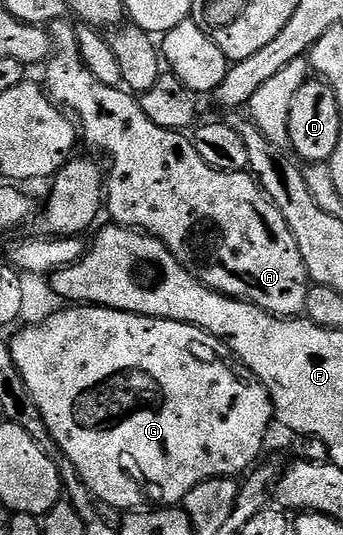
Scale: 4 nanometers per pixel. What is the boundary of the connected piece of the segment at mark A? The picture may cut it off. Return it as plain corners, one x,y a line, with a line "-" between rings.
60,19
51,25
51,55
44,65
43,84
54,104
70,113
77,112
76,119
82,133
101,132
101,148
113,163
107,168
103,193
107,216
109,212
113,219
110,221
161,240
196,280
224,296
247,300
272,316
300,317
305,311
311,287
309,271
303,262
303,254
299,254
291,226
287,226
283,214
279,214
277,207
269,201
256,176
248,171
224,172
207,166
207,162
199,158
188,135
155,126
155,122
143,114
140,99
124,87
103,86
103,82
99,82
99,78
95,78
93,71
85,65
79,36
73,33
71,25
65,23
64,19

